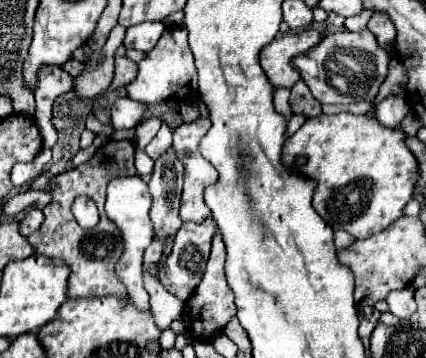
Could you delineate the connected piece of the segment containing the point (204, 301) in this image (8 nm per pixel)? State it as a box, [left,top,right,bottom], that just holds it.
[183,232,235,342]

